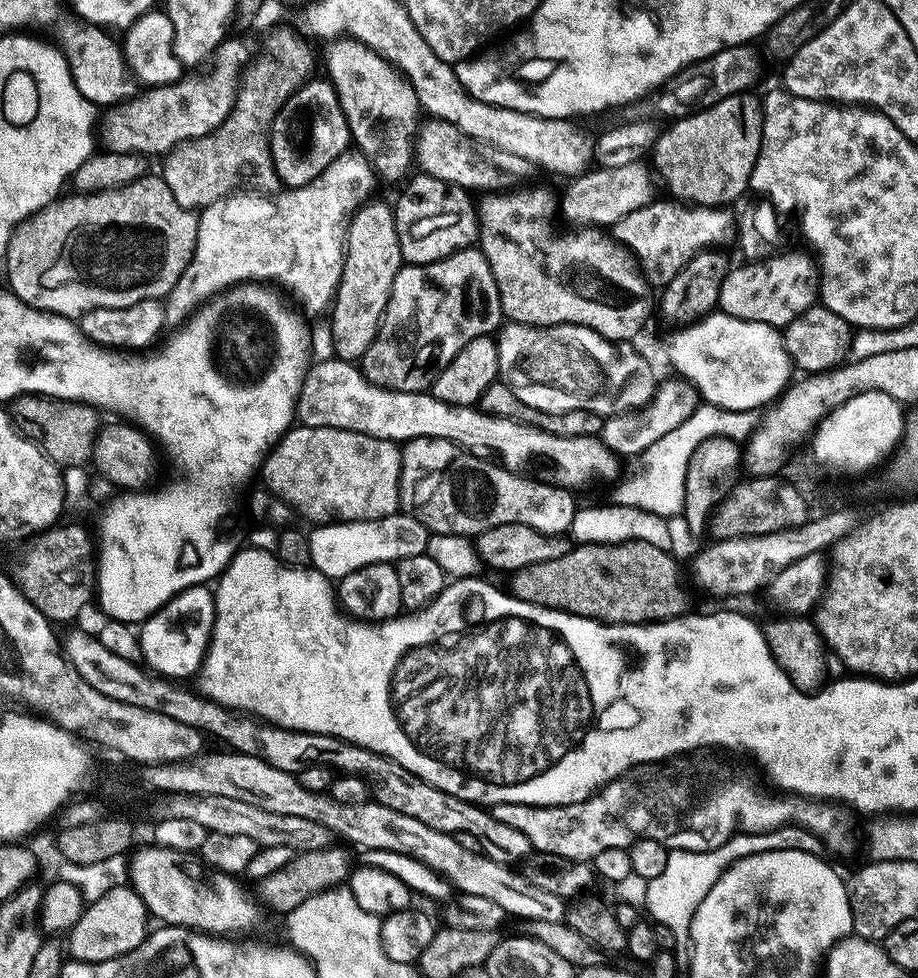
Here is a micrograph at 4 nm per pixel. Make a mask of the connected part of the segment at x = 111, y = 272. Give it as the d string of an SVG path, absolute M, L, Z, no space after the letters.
M145 174L140 179L130 182L121 188L111 188L101 192L89 192L87 194L71 194L65 198L57 198L45 205L43 209L34 213L29 219L21 222L12 232L8 243L8 284L13 296L17 296L23 304L30 308L37 308L40 312L51 312L53 316L67 316L79 318L90 310L99 308L121 308L122 306L134 306L134 302L154 300L167 297L168 291L176 284L176 279L184 273L193 252L196 250L196 221L197 213L190 208L178 206L174 202L174 194L170 194L170 186L159 176Z

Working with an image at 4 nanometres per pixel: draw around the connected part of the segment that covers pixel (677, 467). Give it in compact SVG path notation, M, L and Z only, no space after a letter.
M707 402L699 403L695 411L680 426L661 436L642 453L640 461L644 464L644 483L635 490L633 496L631 486L624 485L620 490L621 496L614 500L615 505L639 508L665 518L681 515L684 508L686 472L698 446L713 438L725 438L736 444L743 443L754 433L759 421L759 413L754 410L726 411Z

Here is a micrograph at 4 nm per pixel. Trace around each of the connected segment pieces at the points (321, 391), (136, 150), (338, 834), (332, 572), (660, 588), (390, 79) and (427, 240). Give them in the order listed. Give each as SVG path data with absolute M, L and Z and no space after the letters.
M329 358L309 365L301 380L300 393L296 397L295 415L297 421L307 428L348 429L351 432L366 433L368 436L391 440L395 444L402 444L418 437L436 437L439 440L453 441L465 450L483 452L490 450L500 457L501 465L511 472L521 471L530 458L542 456L545 461L553 463L556 456L564 456L568 460L568 444L572 438L552 435L540 428L530 427L528 424L519 423L517 420L498 418L488 415L473 405L448 404L442 402L429 391L400 392L390 391L388 388L370 384L363 371L351 361Z
M223 52L212 68L210 80L182 78L173 84L158 84L123 104L109 107L108 117L102 120L107 151L160 158L182 141L196 140L213 132L228 117L242 82L242 74L234 68L231 54Z
M367 802L362 804L362 816L358 814L358 818L362 818L362 826L352 826L350 822L346 822L346 826L335 828L332 832L333 837L349 840L344 841L349 845L357 844L357 849L377 848L378 850L397 851L398 854L409 855L410 858L418 859L433 868L435 871L446 877L451 887L457 893L469 896L470 894L478 894L478 898L486 898L490 902L495 902L498 906L502 906L502 910L509 917L517 916L520 920L531 922L534 920L555 920L557 897L544 892L538 886L531 885L524 874L519 871L511 872L507 868L507 863L499 864L496 860L484 856L480 852L471 852L466 850L466 846L462 846L456 841L455 836L447 836L445 832L438 830L430 830L430 826L426 826L423 822L418 822L418 818L410 818L410 814L398 814L398 810L390 810L390 806L382 806L375 802Z
M397 514L394 516L383 516L381 520L355 520L354 522L321 524L313 527L308 532L310 542L311 567L333 582L338 582L346 574L356 572L366 564L392 564L407 556L422 555L428 547L430 533L426 525L418 522L413 516Z
M626 540L619 544L598 544L598 543L577 543L562 558L554 558L550 562L538 562L526 566L522 570L511 573L512 588L511 595L516 596L521 604L537 604L546 610L553 612L569 612L571 616L581 616L587 620L598 620L601 624L651 624L662 620L672 620L675 616L683 616L689 611L688 592L684 589L684 580L680 577L680 568L676 565L676 560L672 557L671 551L664 551L658 546L651 545L644 540Z
M351 38L329 44L332 45L324 56L328 63L326 76L338 94L351 143L366 157L379 179L381 176L384 180L403 181L409 175L408 167L414 164L414 141L418 135L416 115L422 112L415 88L365 44Z
M417 175L403 185L404 193L394 203L401 257L410 264L429 264L449 256L459 248L475 245L480 235L480 217L474 200L472 204L469 189L440 178Z

